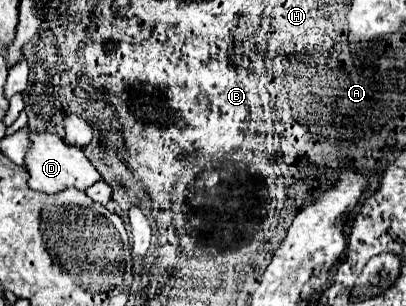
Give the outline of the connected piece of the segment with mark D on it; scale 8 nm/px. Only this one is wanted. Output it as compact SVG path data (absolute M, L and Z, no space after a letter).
M32 132L30 134L30 142L32 142L32 148L26 154L26 168L30 172L30 186L34 190L44 192L44 194L54 194L54 192L66 190L66 188L86 190L94 182L102 180L100 174L90 164L90 160L86 158L86 154L82 152L82 148L76 148L76 146L66 144L56 134Z

